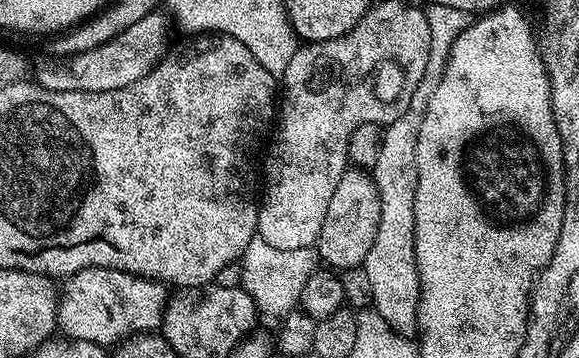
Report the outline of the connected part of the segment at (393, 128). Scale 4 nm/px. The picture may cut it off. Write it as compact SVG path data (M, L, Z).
M407 109L400 119L382 129L380 155L372 167L380 195L380 227L376 227L372 251L368 251L364 262L368 283L372 283L372 308L392 331L409 338L418 332L420 279L414 258L414 196L418 178L416 143L423 123L422 109Z

